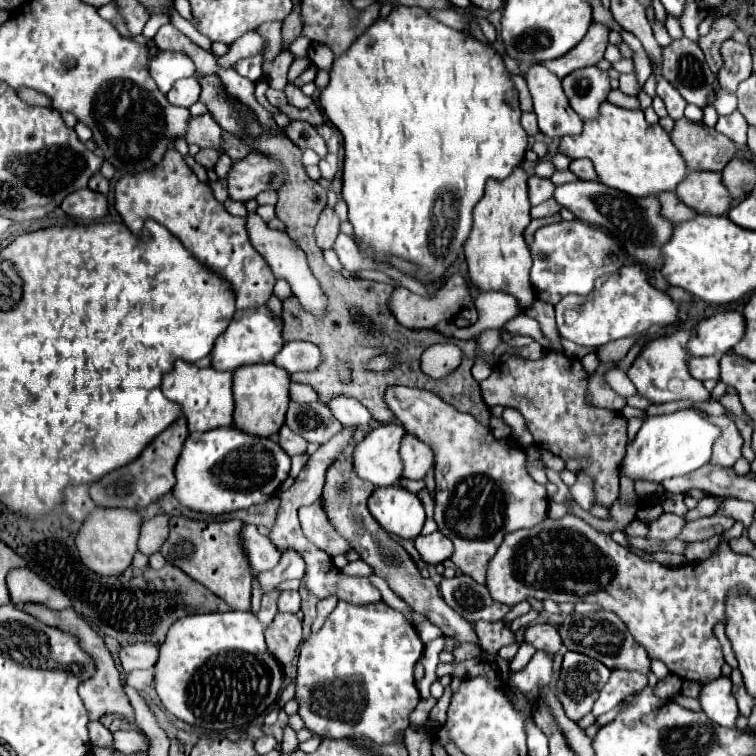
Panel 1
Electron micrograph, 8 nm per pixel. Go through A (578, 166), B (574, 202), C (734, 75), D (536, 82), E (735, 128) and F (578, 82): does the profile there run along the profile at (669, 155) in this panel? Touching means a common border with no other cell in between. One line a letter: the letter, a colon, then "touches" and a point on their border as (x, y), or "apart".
A: touches (590, 162)
B: touches (624, 191)
C: apart
D: touches (574, 134)
E: apart
F: touches (598, 112)

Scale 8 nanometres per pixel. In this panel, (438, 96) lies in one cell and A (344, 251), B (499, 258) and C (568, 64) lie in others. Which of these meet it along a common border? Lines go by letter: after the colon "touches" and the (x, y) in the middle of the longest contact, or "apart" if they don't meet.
A: touches (366, 256)
B: touches (480, 199)
C: apart

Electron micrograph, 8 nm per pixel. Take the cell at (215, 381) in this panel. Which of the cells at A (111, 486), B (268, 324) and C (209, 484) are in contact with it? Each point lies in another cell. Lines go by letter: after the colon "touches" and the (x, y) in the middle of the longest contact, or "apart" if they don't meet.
A: touches (186, 423)
B: touches (220, 369)
C: touches (210, 429)

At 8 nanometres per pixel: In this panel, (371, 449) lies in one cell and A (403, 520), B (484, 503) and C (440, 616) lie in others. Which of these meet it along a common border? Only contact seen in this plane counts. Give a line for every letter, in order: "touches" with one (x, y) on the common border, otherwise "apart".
A: touches (387, 485)
B: touches (402, 425)
C: touches (358, 475)

